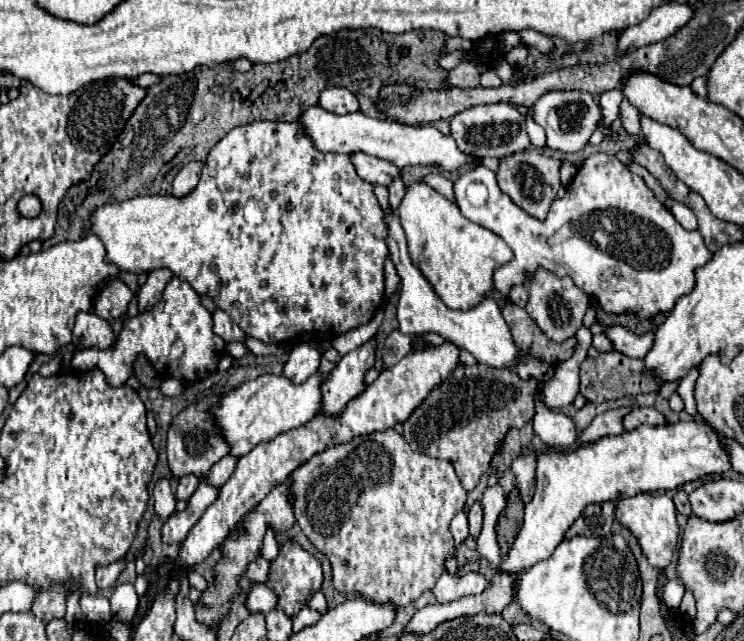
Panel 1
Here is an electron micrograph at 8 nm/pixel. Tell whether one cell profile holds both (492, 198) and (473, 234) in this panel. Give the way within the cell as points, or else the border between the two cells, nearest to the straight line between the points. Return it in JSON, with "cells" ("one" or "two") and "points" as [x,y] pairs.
{"cells":"two","points":[[455,202],[460,212],[468,220],[491,230],[496,236],[502,238],[514,253],[514,257],[510,262],[500,266],[495,271],[493,285]]}

